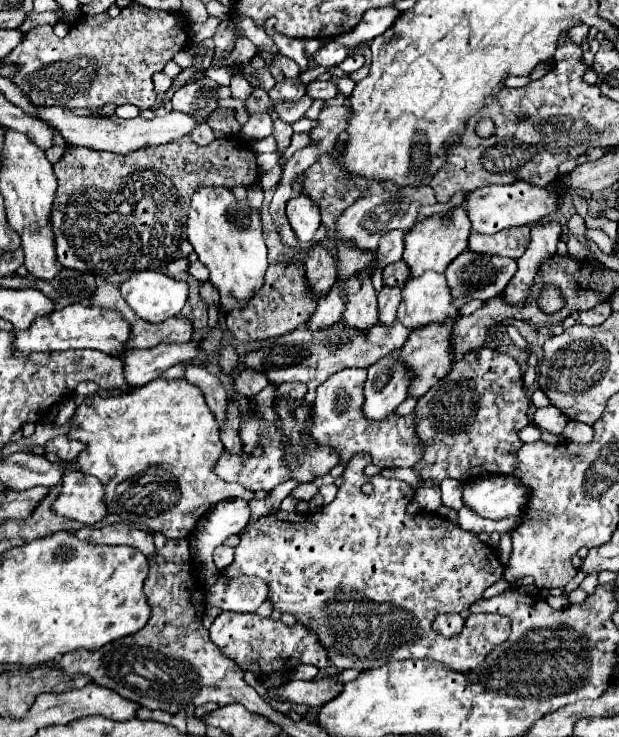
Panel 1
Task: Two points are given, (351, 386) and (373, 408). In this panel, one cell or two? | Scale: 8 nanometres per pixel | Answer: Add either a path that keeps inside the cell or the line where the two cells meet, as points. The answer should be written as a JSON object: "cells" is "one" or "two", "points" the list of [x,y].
{"cells":"two","points":[[365,382],[361,416],[364,416],[370,425],[383,424],[392,413],[395,413]]}

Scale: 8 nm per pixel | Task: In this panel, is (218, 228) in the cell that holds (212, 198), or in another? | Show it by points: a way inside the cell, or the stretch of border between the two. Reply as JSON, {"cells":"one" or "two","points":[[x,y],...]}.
{"cells":"one","points":[[212,214]]}

